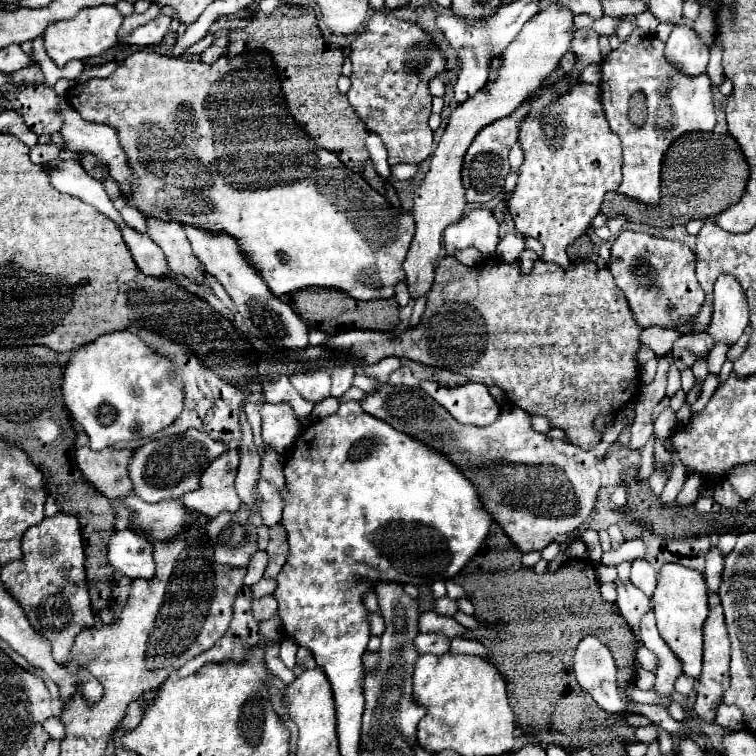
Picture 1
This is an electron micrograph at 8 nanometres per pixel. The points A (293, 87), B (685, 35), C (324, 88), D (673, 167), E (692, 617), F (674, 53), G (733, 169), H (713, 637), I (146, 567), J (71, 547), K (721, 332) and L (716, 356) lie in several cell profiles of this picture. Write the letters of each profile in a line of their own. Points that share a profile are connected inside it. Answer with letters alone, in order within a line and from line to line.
A C
B F
D G
E
H
I
J
K
L

